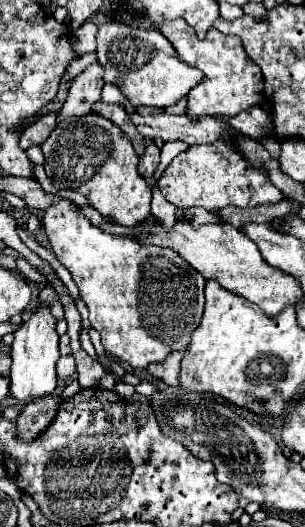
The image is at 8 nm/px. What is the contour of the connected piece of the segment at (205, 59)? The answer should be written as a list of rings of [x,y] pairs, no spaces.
[[[182,20],[164,22],[160,32],[172,42],[174,48],[178,48],[178,58],[182,58],[182,62],[188,62],[190,66],[204,72],[204,80],[198,86],[194,86],[194,90],[190,90],[190,94],[188,94],[186,116],[192,122],[198,122],[204,116],[228,114],[228,118],[232,118],[244,110],[250,110],[252,106],[262,104],[262,100],[264,100],[262,72],[246,56],[244,46],[238,38],[226,36],[220,30],[212,28],[204,40],[198,40],[194,30]]]

